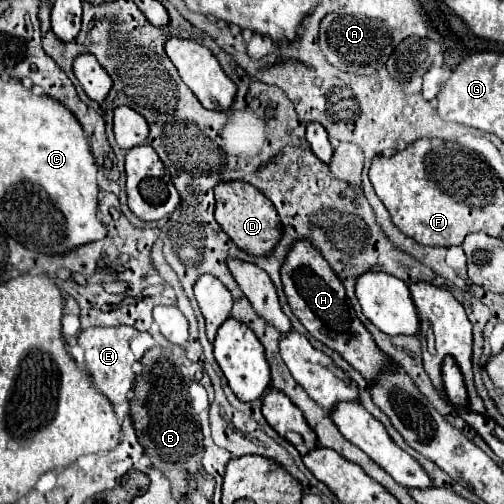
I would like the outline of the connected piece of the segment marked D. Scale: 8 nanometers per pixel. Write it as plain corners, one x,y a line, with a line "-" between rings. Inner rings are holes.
240,180
216,184
214,194
216,194
216,220
218,224
222,224
222,230
236,242
236,246
254,256
270,254
276,242
280,240
282,232
272,202
262,192
258,192
258,188

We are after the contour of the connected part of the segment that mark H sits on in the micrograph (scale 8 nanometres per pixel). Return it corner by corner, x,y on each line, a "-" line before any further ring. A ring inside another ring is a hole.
298,240
298,244
290,246
290,252
286,254
280,268
280,278
288,304
294,316
304,324
304,328
316,340
336,350
366,380
372,380
380,372
380,368
388,364
388,356
374,344
374,338
358,320
350,300
346,298
340,278
330,268
330,264
326,264
318,248
314,248
308,240

